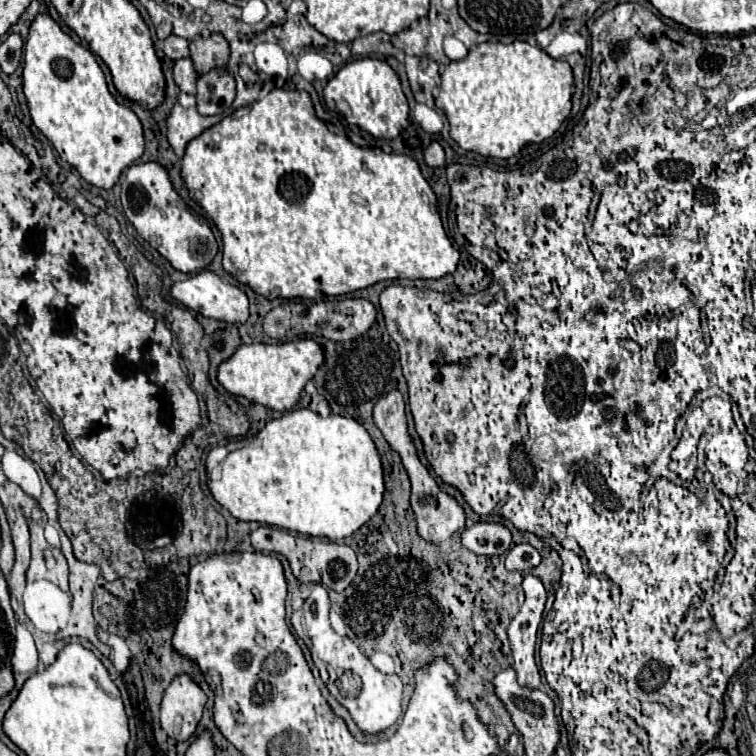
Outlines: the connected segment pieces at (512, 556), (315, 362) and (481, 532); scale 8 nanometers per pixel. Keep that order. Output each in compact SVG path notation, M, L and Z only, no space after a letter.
M518 544L506 554L506 568L508 570L532 570L540 564L540 554L530 544Z
M312 338L280 344L240 344L240 348L218 366L218 382L230 394L244 396L270 410L290 410L322 362L322 348Z
M478 522L462 532L462 544L474 554L484 556L502 556L510 546L510 530L502 524Z

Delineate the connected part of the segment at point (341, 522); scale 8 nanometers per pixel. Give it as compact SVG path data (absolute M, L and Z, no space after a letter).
M296 408L270 420L256 436L244 442L212 448L206 458L206 470L214 500L238 520L262 522L330 540L346 538L366 524L376 514L384 494L382 462L366 428L346 416L330 414L322 418L308 408Z

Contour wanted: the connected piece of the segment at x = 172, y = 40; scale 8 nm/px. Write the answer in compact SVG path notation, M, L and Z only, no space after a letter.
M168 36L164 40L164 54L170 58L170 60L178 60L178 58L188 58L190 52L188 52L188 40L180 38L180 36Z

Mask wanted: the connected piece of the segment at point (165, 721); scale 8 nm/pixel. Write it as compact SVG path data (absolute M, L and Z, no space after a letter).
M190 674L174 676L162 698L162 730L174 740L188 740L198 728L204 706L206 694Z

